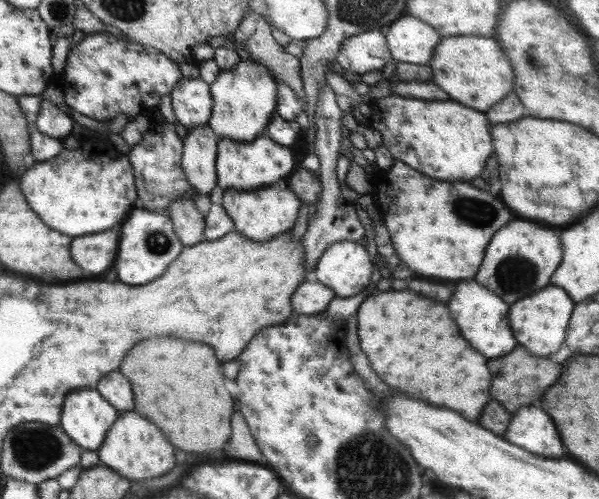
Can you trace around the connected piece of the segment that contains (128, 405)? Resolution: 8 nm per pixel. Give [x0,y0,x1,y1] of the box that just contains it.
[95,372,132,412]

